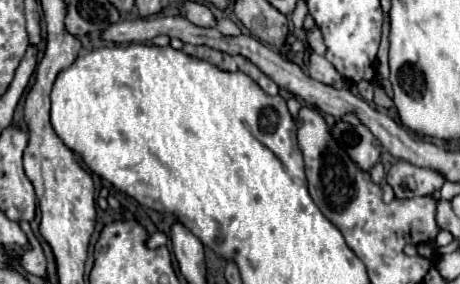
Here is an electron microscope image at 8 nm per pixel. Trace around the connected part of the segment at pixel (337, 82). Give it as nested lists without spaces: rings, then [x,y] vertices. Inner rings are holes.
[[[318,53],[310,55],[308,69],[310,69],[310,77],[324,83],[324,85],[334,85],[336,89],[346,87],[346,79],[332,67],[332,63],[326,61],[326,57],[322,57]]]

